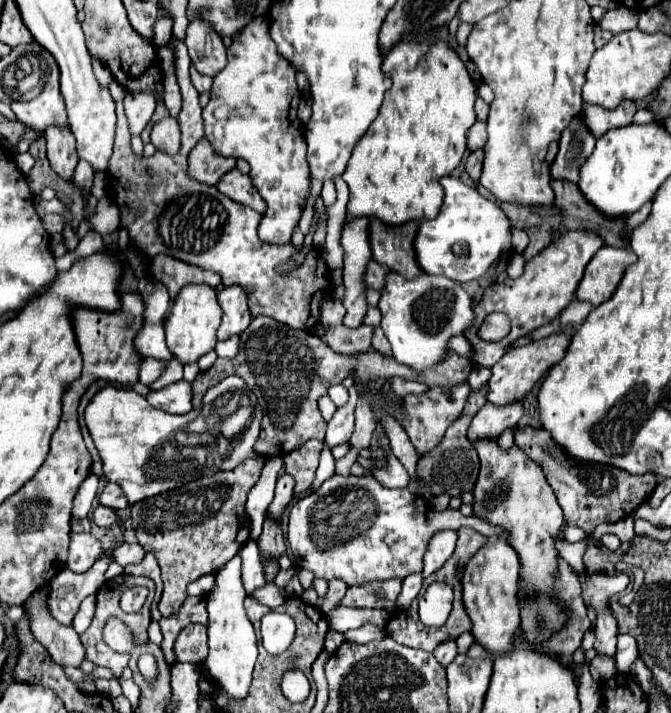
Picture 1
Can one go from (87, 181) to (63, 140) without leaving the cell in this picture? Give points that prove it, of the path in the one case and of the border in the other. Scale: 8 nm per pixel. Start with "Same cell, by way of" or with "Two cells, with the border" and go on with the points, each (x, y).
Two cells, with the border (72, 182), (72, 176), (74, 176), (75, 167), (77, 166), (77, 163), (80, 160)

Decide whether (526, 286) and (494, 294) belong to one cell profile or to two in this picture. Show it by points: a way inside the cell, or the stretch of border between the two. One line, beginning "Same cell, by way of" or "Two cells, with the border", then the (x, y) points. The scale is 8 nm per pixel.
Same cell, by way of (506, 293)

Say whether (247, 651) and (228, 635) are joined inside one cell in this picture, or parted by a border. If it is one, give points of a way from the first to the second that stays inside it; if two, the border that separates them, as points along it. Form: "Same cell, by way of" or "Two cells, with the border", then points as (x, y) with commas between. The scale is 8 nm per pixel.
Same cell, by way of (238, 642)

